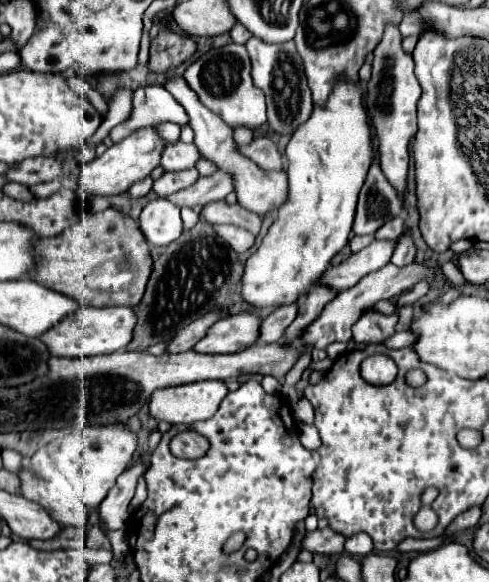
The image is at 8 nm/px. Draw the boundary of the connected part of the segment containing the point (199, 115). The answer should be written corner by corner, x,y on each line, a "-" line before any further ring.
183,76
169,78
165,82
165,90
171,92
173,98
185,108
185,112
189,116
189,124
191,124
191,128
195,132
195,146
199,148
199,152
205,158
213,160
217,164
217,168
233,174
239,204
245,206
247,210
259,214
259,216
267,216
269,212
275,212
287,200
287,172
285,170
263,170
263,168
255,166
255,162
251,162
249,158
241,156
235,150
233,130
217,114
211,114
211,110
207,110
199,102
199,98
195,98
195,92
187,86

